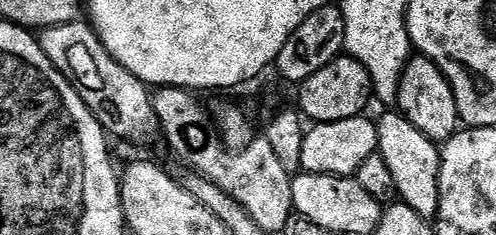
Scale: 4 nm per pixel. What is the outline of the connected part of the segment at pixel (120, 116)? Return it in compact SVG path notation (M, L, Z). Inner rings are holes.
M78 21L44 28L40 32L39 42L51 65L55 65L58 73L77 88L79 97L85 100L89 112L97 116L110 136L145 139L152 131L158 130L150 88L133 76L126 67L119 65L119 61L115 61L111 53L107 53L97 32L88 22Z

